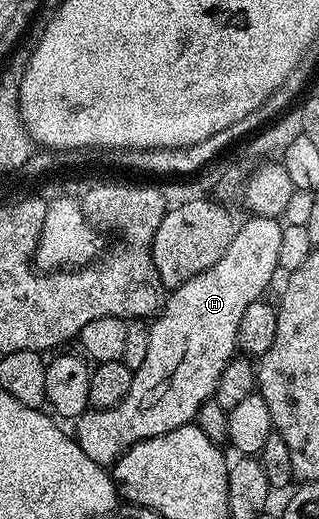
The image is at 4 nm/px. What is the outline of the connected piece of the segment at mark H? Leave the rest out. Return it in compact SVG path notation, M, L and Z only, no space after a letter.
M255 215L247 218L247 223L235 230L232 245L224 249L224 257L216 261L204 273L196 273L184 285L173 288L165 296L162 309L153 316L148 333L148 354L145 355L140 369L136 369L132 377L132 389L128 389L128 397L120 401L120 405L109 407L103 411L87 409L76 420L76 438L80 449L92 461L103 465L113 465L133 443L139 443L152 437L160 437L164 433L172 433L172 429L189 427L197 420L201 407L214 398L214 390L218 387L224 369L235 358L238 347L237 330L244 311L252 302L261 300L274 279L274 271L279 270L280 237L283 224L278 219L269 219Z

